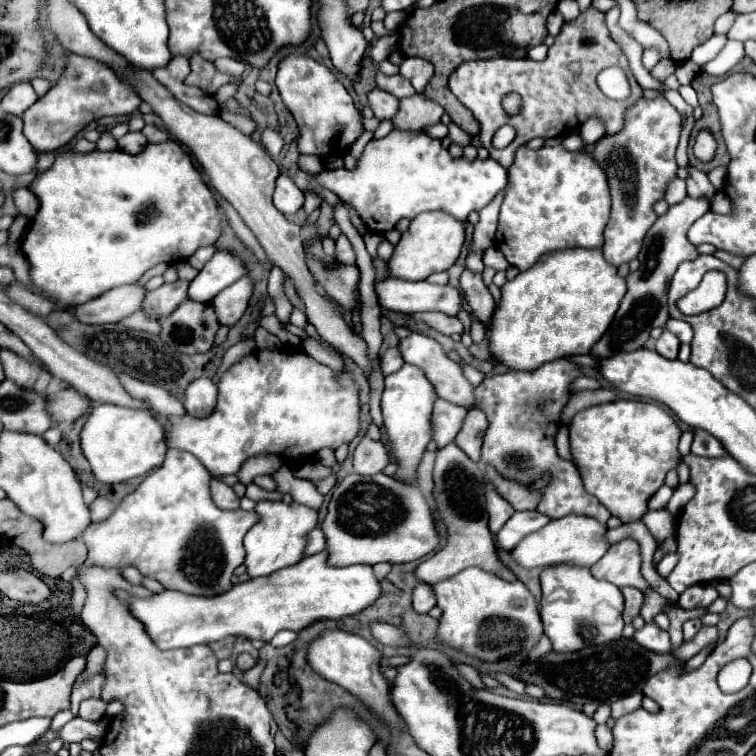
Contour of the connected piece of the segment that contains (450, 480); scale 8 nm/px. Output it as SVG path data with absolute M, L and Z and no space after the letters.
M448 443L438 449L434 463L434 501L436 511L446 527L446 545L422 561L416 567L416 579L428 585L434 585L442 579L448 579L466 567L480 567L488 573L498 575L504 581L514 581L516 577L498 561L492 533L488 531L488 511L486 511L486 487L482 467L472 461L456 443Z

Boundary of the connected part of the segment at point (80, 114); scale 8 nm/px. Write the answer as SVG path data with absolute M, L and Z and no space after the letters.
M66 53L66 67L60 79L50 87L50 91L40 97L24 115L24 135L32 143L32 147L42 151L62 149L72 137L84 129L88 123L106 117L106 115L130 115L138 111L140 99L138 95L124 85L112 69L102 65L100 61L80 57L74 53Z

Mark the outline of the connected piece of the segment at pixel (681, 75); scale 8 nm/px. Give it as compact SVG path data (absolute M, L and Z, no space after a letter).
M682 61L682 63L676 65L674 75L678 77L680 85L688 85L688 83L694 79L694 75L696 75L698 71L700 71L700 67L696 67L692 61Z

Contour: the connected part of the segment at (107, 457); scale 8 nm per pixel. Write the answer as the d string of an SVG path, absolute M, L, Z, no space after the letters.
M108 403L92 407L80 433L80 447L100 483L124 483L146 475L160 467L166 455L162 425L150 413Z

